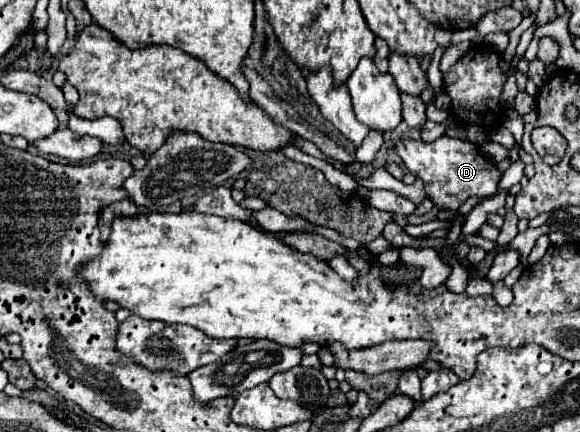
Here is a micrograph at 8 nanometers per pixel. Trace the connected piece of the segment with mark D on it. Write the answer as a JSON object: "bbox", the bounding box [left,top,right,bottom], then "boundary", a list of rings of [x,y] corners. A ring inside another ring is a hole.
{"bbox":[395,137,501,209],"boundary":[[[439,137],[431,143],[401,139],[395,143],[397,155],[403,159],[405,167],[425,183],[425,193],[437,207],[443,209],[459,209],[469,197],[489,197],[497,191],[497,183],[501,173],[497,171],[493,161],[487,161],[471,141]]]}

